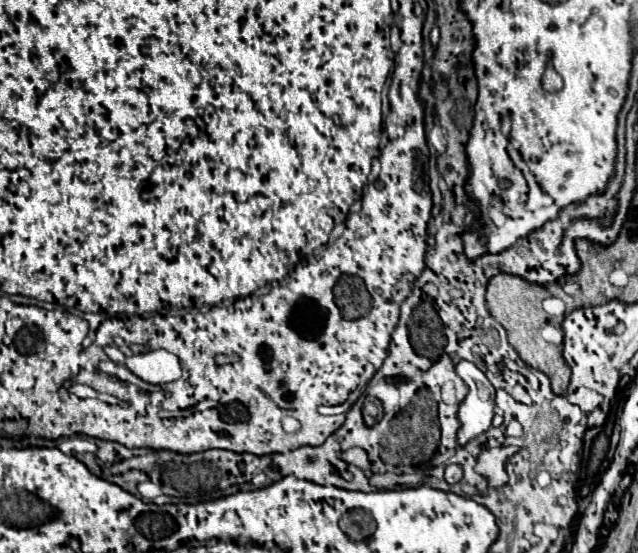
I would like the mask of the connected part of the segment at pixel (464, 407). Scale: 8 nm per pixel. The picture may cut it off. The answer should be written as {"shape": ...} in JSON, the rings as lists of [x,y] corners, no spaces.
{"shape":[[[462,360],[456,366],[456,372],[468,386],[468,394],[458,411],[460,430],[456,432],[456,440],[458,444],[468,444],[468,440],[474,440],[478,434],[486,432],[492,426],[496,392],[486,374],[472,362]]]}

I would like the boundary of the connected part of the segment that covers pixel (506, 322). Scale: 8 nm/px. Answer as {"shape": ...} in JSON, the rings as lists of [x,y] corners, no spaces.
{"shape":[[[496,274],[488,286],[486,286],[486,306],[490,310],[490,314],[494,316],[494,320],[498,320],[504,330],[508,332],[508,342],[510,346],[520,352],[520,358],[524,360],[526,366],[536,368],[540,372],[544,372],[550,378],[552,384],[552,392],[554,394],[564,394],[570,382],[570,368],[562,358],[562,346],[558,344],[550,344],[540,336],[540,328],[544,324],[550,324],[552,318],[542,310],[542,300],[548,296],[558,296],[566,302],[568,312],[580,308],[580,294],[576,298],[570,298],[562,292],[560,282],[552,282],[552,284],[532,284],[522,280],[520,276],[510,276],[510,274]]]}

